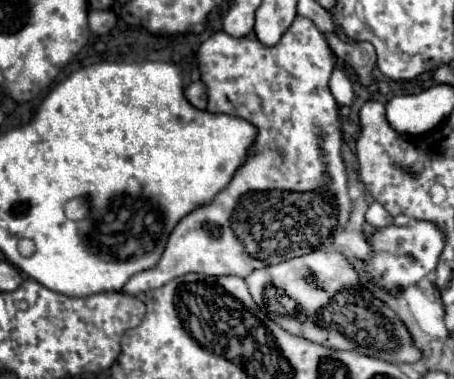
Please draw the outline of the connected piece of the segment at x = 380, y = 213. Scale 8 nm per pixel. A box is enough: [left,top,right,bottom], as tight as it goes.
[366,201,394,229]

